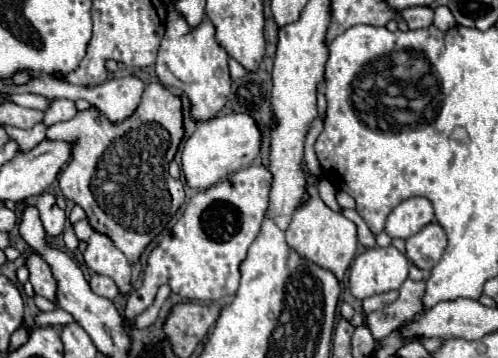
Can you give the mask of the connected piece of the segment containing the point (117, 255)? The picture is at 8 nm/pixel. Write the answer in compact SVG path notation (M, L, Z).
M92 233L92 237L88 239L88 247L84 251L84 261L94 273L114 279L122 295L126 295L132 289L130 263L106 235Z

